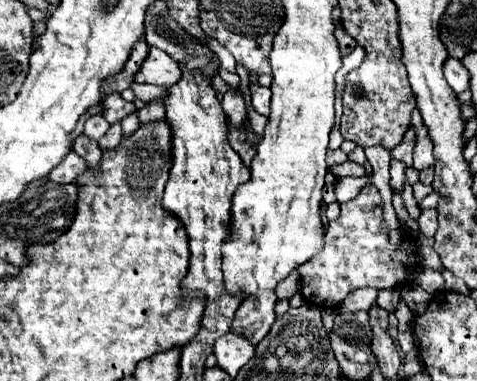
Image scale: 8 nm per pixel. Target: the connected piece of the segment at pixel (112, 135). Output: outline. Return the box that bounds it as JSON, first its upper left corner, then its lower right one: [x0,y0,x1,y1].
[98,124,122,150]

